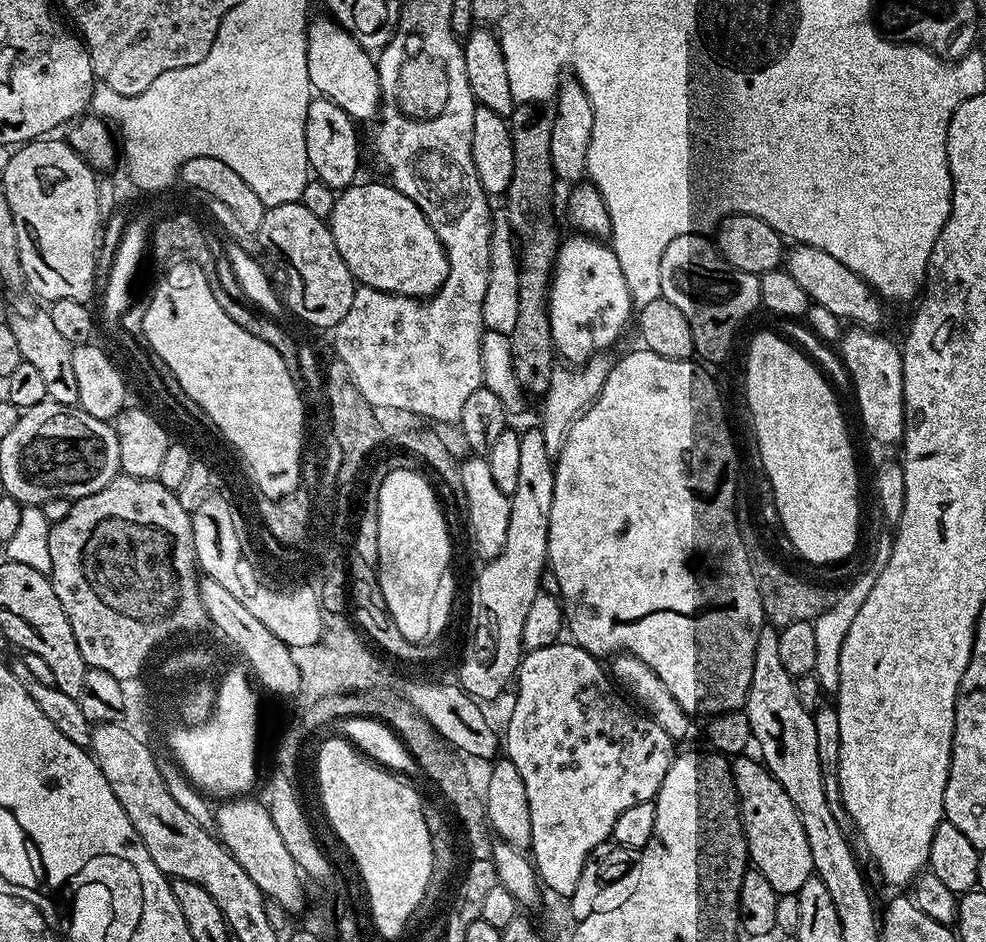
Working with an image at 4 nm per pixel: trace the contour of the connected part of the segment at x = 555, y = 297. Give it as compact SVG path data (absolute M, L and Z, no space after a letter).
M572 234L572 237L565 239L560 248L556 251L556 266L552 270L552 283L548 286L548 318L550 320L550 334L552 335L552 345L556 347L559 359L567 362L569 365L576 366L588 359L590 356L604 354L609 351L608 347L620 336L620 331L624 328L624 323L631 321L634 316L634 305L626 282L622 278L622 266L618 266L618 258L614 250L604 242L593 242L589 237L583 234Z

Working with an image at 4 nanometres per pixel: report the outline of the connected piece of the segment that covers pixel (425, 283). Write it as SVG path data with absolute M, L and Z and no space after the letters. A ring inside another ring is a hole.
M353 182L337 195L330 217L332 237L357 285L427 298L446 282L448 256L438 242L426 214L391 183Z

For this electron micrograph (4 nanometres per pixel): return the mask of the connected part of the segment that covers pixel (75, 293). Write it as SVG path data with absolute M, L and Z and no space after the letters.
M56 138L30 140L19 145L2 170L2 186L6 190L6 202L10 202L10 214L14 214L14 226L18 229L18 258L22 258L27 291L41 296L44 302L62 298L88 302L96 288L96 235L102 224L98 214L102 196L96 189L97 173L67 142L52 139Z

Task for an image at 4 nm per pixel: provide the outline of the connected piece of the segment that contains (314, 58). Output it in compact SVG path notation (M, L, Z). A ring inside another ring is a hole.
M331 18L313 19L308 26L308 53L306 66L310 70L313 89L323 99L334 102L346 110L353 121L371 121L382 103L378 70L373 53L363 48L356 37Z

